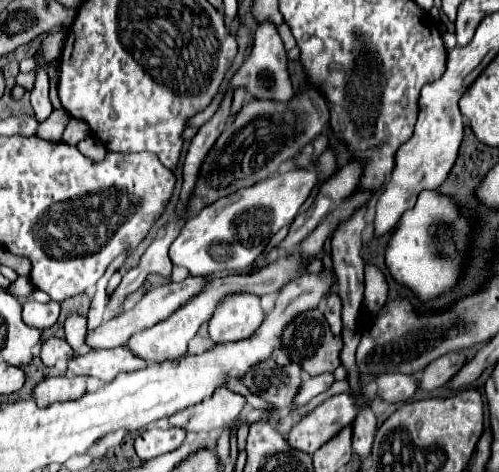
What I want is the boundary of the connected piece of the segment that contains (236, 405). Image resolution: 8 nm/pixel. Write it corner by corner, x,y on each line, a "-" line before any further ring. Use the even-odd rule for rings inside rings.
223,387
215,391
211,399
205,399
195,407
187,407
171,415
169,423
173,427
183,427
185,431
205,433
209,429
225,427
231,421
235,421
243,411
243,407
245,407
245,397

